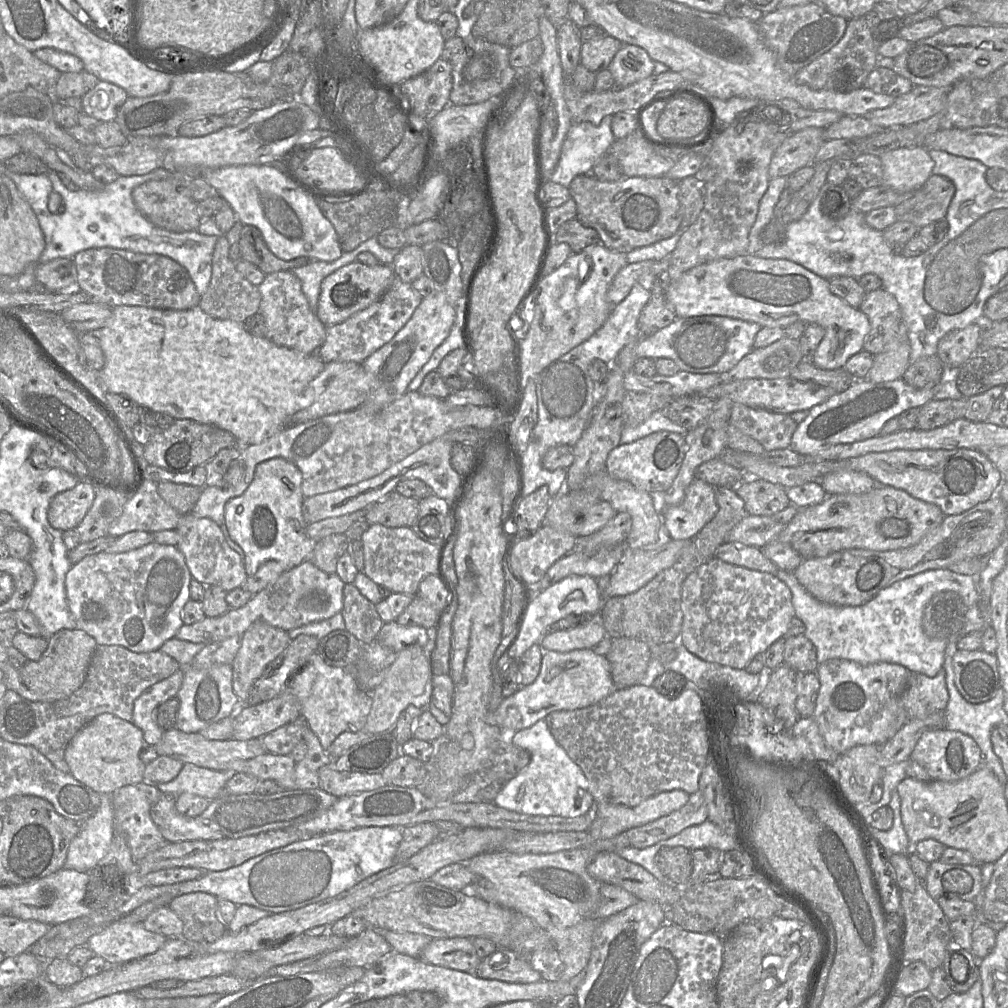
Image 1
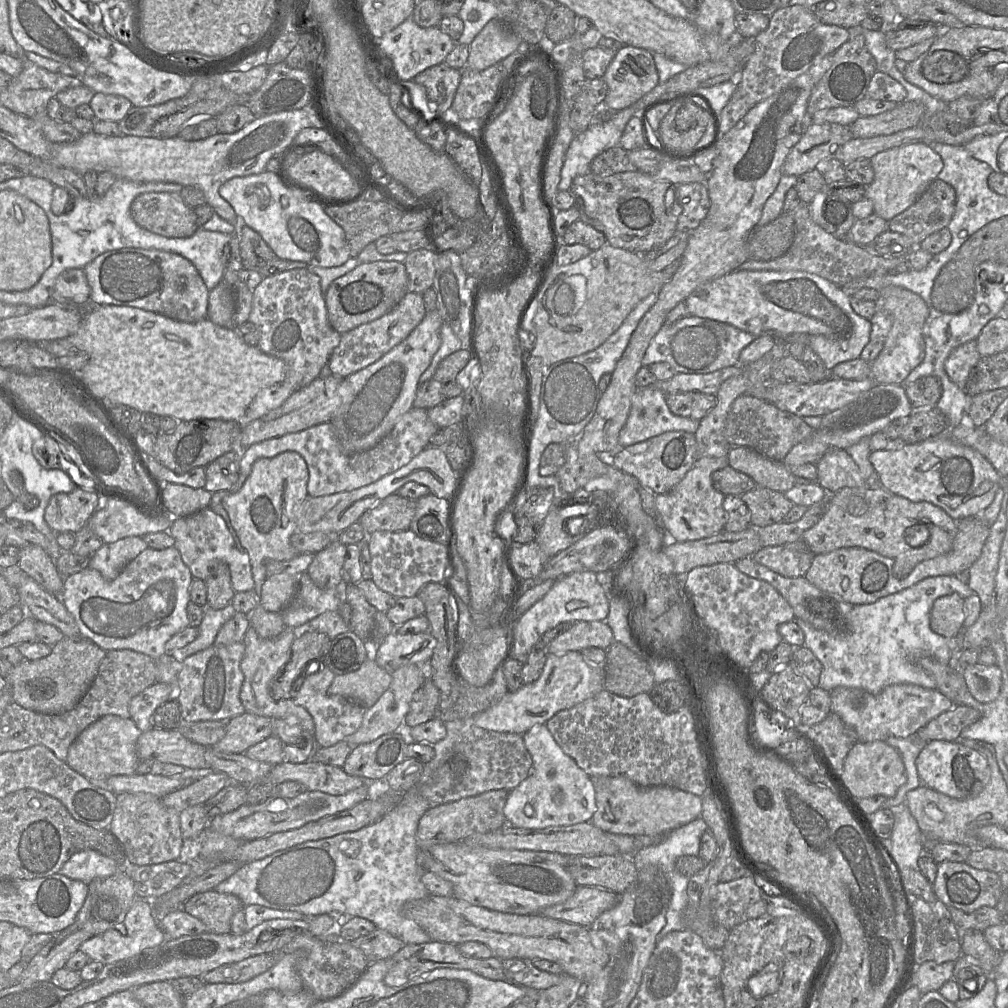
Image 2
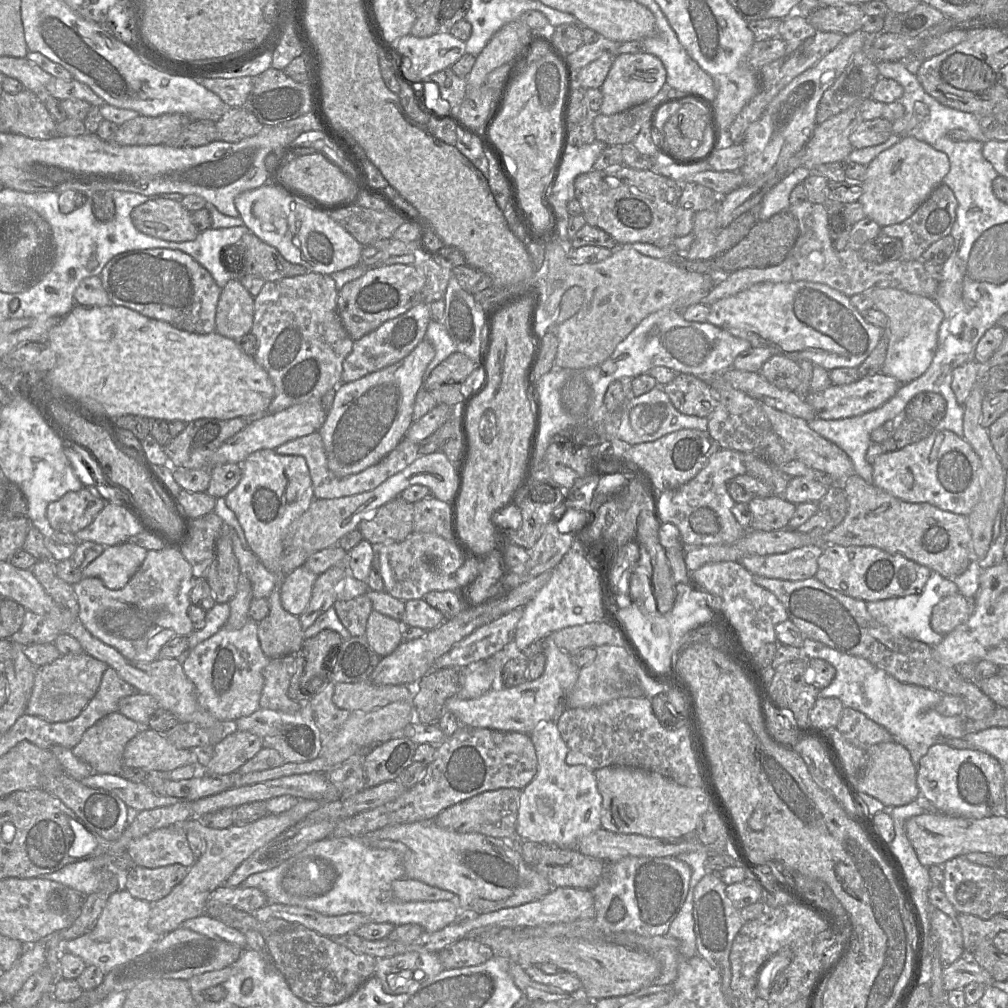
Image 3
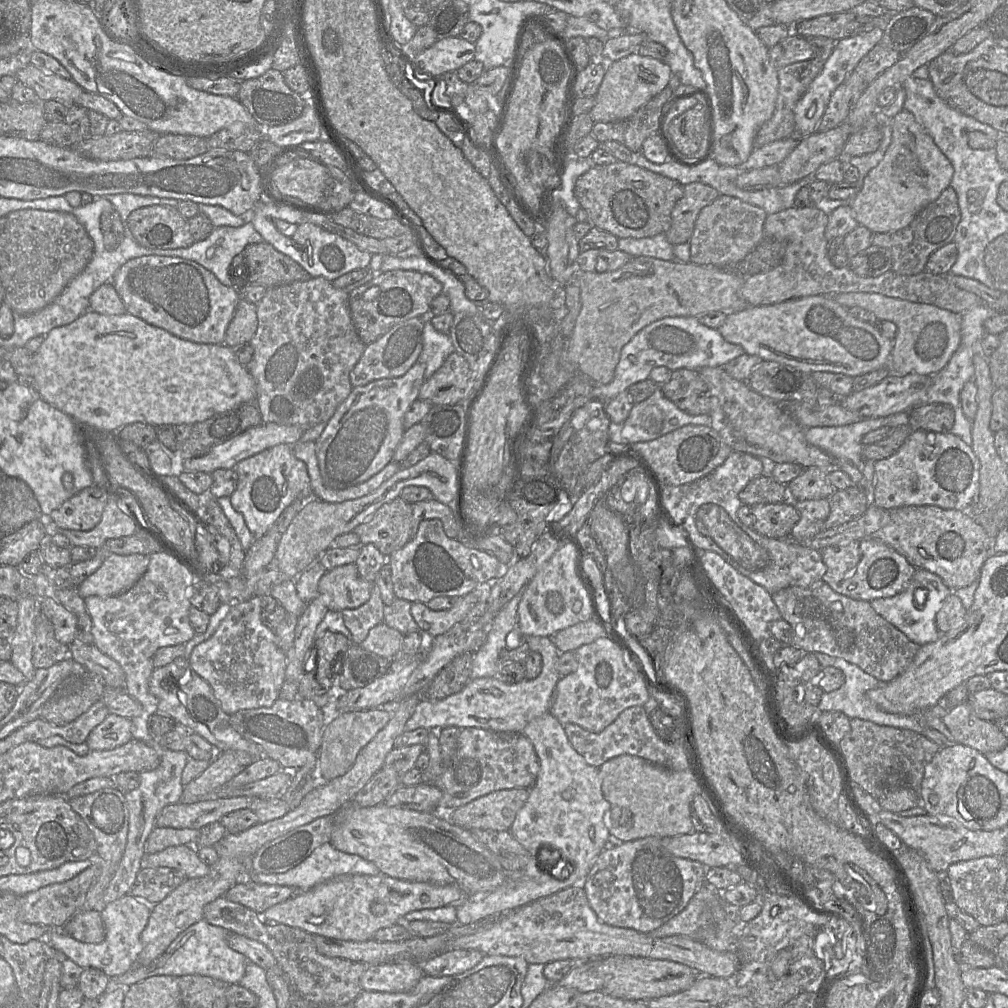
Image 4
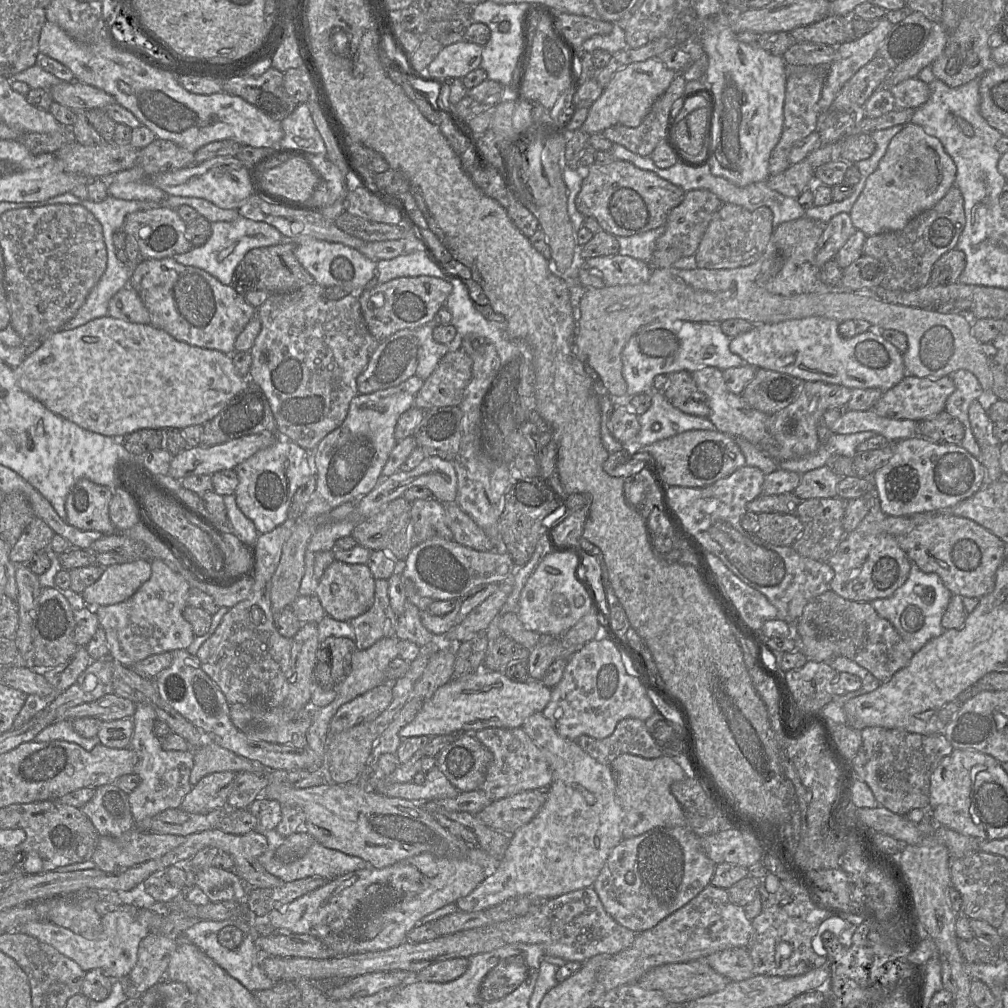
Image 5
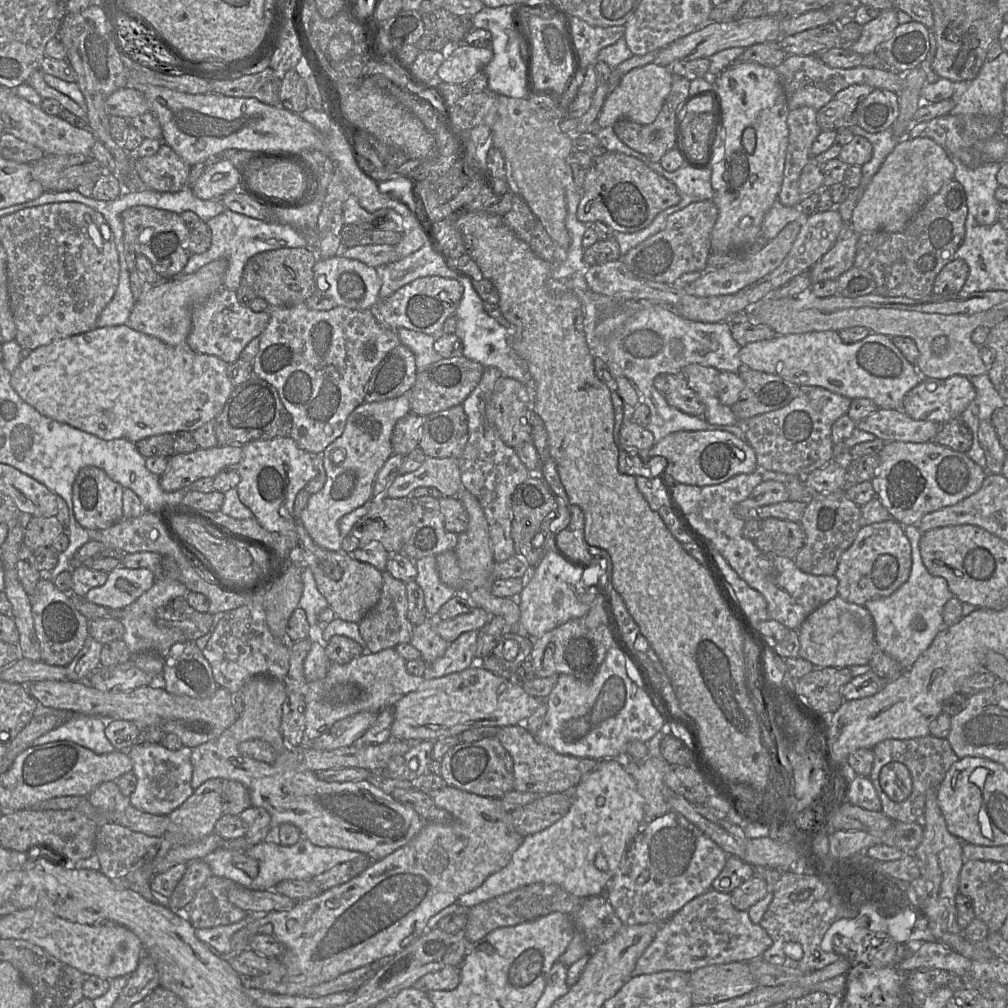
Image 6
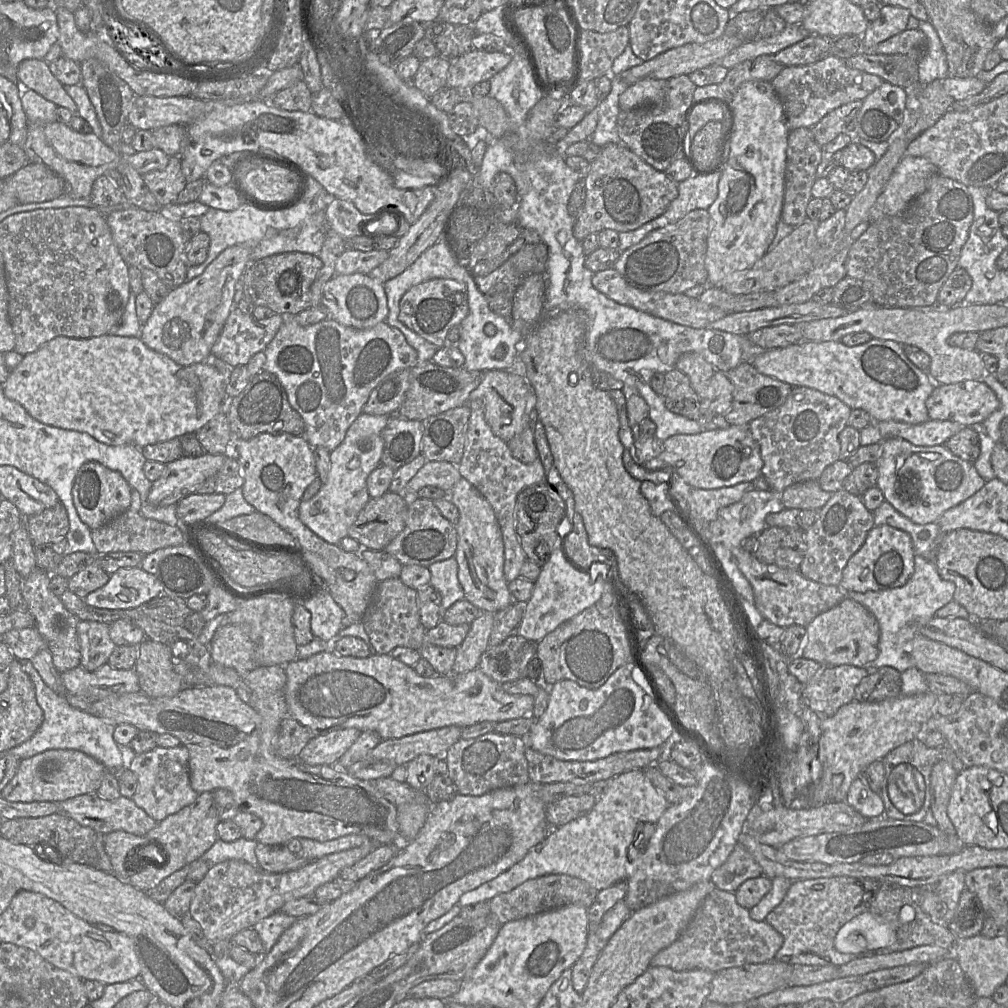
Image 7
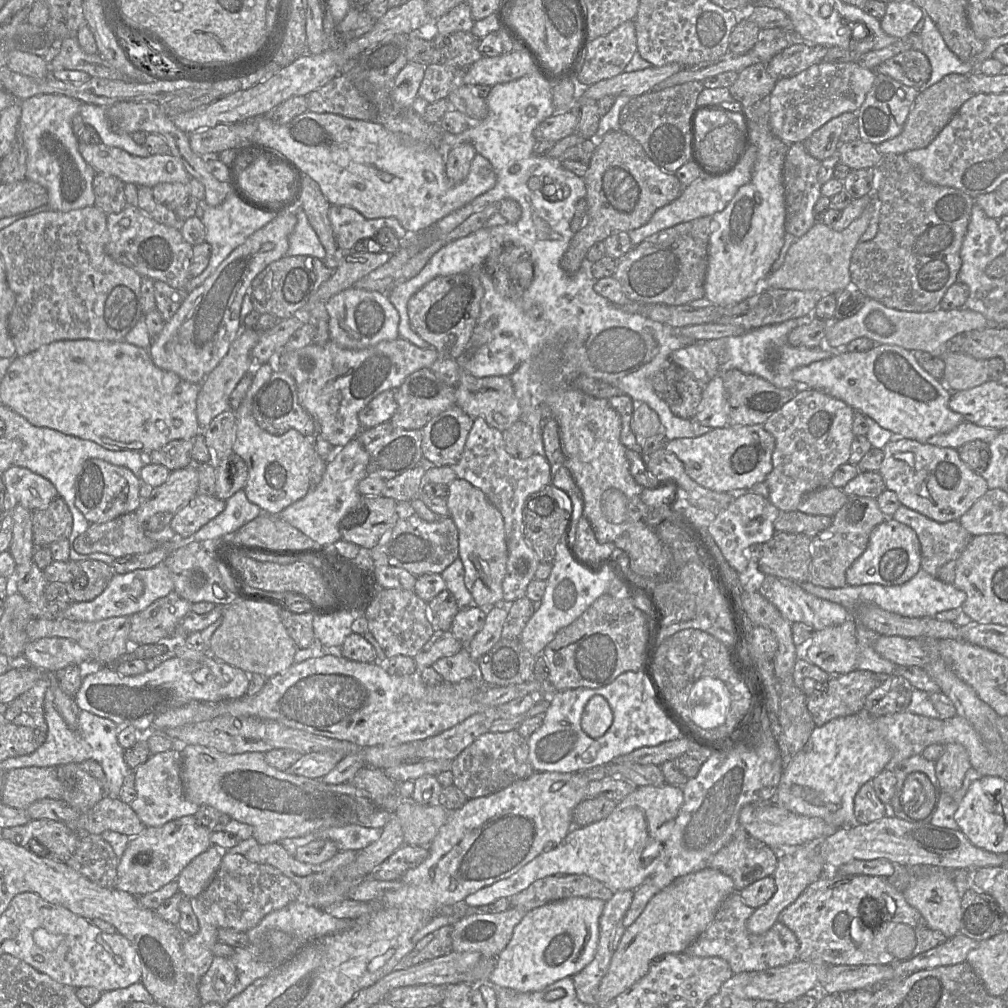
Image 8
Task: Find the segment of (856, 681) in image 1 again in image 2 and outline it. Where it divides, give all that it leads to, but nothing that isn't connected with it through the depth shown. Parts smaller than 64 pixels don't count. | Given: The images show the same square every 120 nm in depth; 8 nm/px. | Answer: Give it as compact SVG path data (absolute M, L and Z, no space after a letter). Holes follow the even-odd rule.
M894 684L878 694L863 689L838 686L830 691L831 713L837 714L848 726L855 729L859 742L886 741L889 737L908 737L932 719L952 709L954 703L937 689L928 689L915 684Z

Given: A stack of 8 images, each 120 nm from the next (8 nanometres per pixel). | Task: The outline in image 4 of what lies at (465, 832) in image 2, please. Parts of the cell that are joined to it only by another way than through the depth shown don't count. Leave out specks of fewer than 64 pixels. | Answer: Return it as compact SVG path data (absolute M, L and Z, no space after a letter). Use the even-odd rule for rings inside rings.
M530 788L495 791L454 809L448 817L451 822L467 830L508 831L529 795Z

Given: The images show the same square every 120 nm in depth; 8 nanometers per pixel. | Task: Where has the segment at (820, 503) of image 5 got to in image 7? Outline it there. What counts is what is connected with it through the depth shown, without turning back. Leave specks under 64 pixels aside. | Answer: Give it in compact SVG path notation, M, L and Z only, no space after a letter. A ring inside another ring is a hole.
M844 489L832 493L828 502L818 510L814 524L804 531L806 552L799 572L812 581L839 586L848 560L862 547L874 526L873 514L865 507L861 497Z

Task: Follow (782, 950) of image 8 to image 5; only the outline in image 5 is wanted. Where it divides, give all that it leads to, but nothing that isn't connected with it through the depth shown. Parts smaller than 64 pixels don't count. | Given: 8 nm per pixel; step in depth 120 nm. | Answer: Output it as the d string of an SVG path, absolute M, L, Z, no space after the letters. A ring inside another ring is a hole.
M708 884L696 897L661 920L657 925L641 933L636 933L634 942L629 948L611 955L598 970L598 981L608 992L623 984L636 982L647 971L660 965L690 962L734 947L747 948L753 936L752 923L745 916L743 907L732 904L725 889Z

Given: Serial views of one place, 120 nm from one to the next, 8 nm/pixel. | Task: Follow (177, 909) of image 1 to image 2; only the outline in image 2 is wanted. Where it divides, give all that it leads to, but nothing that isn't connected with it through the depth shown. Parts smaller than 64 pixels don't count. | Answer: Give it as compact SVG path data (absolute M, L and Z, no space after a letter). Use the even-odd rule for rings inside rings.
M215 890L195 894L182 906L184 912L203 922L207 933L214 934L232 933L231 919L243 908L237 896Z

